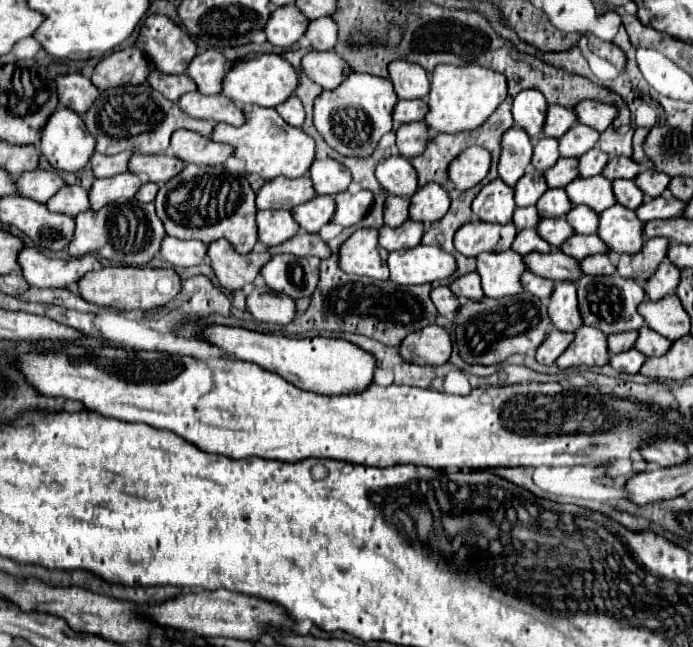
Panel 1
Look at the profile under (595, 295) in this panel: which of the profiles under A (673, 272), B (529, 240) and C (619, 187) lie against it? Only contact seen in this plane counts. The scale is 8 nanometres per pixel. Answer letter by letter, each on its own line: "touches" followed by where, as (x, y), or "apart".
A: touches (643, 290)
B: apart
C: apart

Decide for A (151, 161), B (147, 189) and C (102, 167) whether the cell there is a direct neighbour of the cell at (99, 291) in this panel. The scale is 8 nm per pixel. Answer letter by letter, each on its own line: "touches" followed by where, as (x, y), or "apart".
A: apart
B: apart
C: apart

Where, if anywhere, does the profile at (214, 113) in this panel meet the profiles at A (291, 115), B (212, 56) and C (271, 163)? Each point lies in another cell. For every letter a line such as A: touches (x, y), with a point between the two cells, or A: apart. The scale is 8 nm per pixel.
A: apart
B: touches (206, 94)
C: touches (234, 124)

